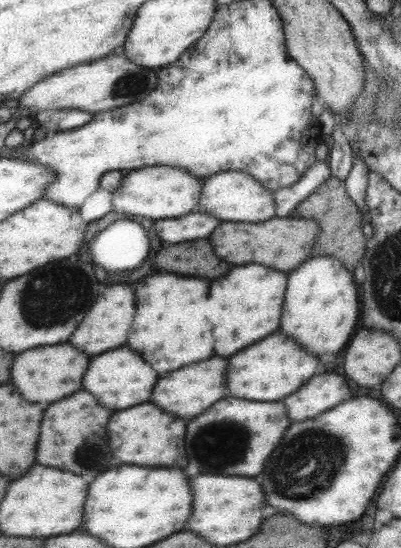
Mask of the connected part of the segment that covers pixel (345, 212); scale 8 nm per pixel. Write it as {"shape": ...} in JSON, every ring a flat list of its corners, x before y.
{"shape":[[331,176,325,183,303,200,297,208,293,209,291,217,309,217,319,223,319,233,310,257,317,255,331,255,340,260,342,265,353,272,359,266,365,255,367,240,363,234,362,213,357,203,346,193,346,185,339,178]]}

